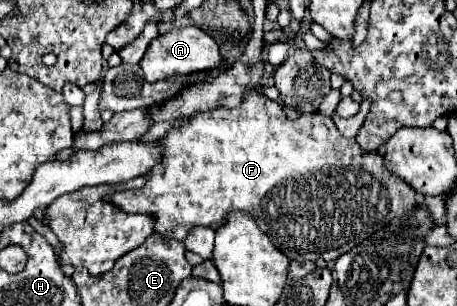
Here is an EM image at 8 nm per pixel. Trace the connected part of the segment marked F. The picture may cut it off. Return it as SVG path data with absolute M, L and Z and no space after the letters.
M256 89L254 91L246 91L244 101L242 101L242 105L238 109L224 109L224 107L220 107L220 109L206 111L206 113L194 113L188 127L172 129L166 137L160 139L160 145L164 147L164 159L162 159L160 165L156 165L148 173L146 185L142 189L116 193L112 197L112 203L118 205L126 213L150 213L150 215L154 215L156 217L156 225L154 225L156 233L160 233L162 237L178 239L178 241L184 241L188 231L192 227L196 227L196 225L218 229L220 225L224 225L224 221L228 219L230 213L234 213L234 211L248 211L254 217L254 221L258 223L258 227L272 239L272 243L282 253L286 253L288 259L292 259L292 261L316 261L316 259L322 257L324 261L336 261L340 255L348 253L348 249L352 249L360 241L364 241L364 237L370 237L372 233L376 233L376 229L384 229L384 225L388 225L388 221L392 221L396 217L406 217L418 205L416 191L406 181L402 181L400 177L396 177L394 173L390 173L384 167L384 159L382 159L382 155L378 151L376 153L368 153L368 151L360 149L356 139L342 137L340 131L336 129L336 125L332 123L332 119L324 117L320 113L306 113L306 115L300 115L298 119L288 119L276 101L270 101L268 97L264 97Z

